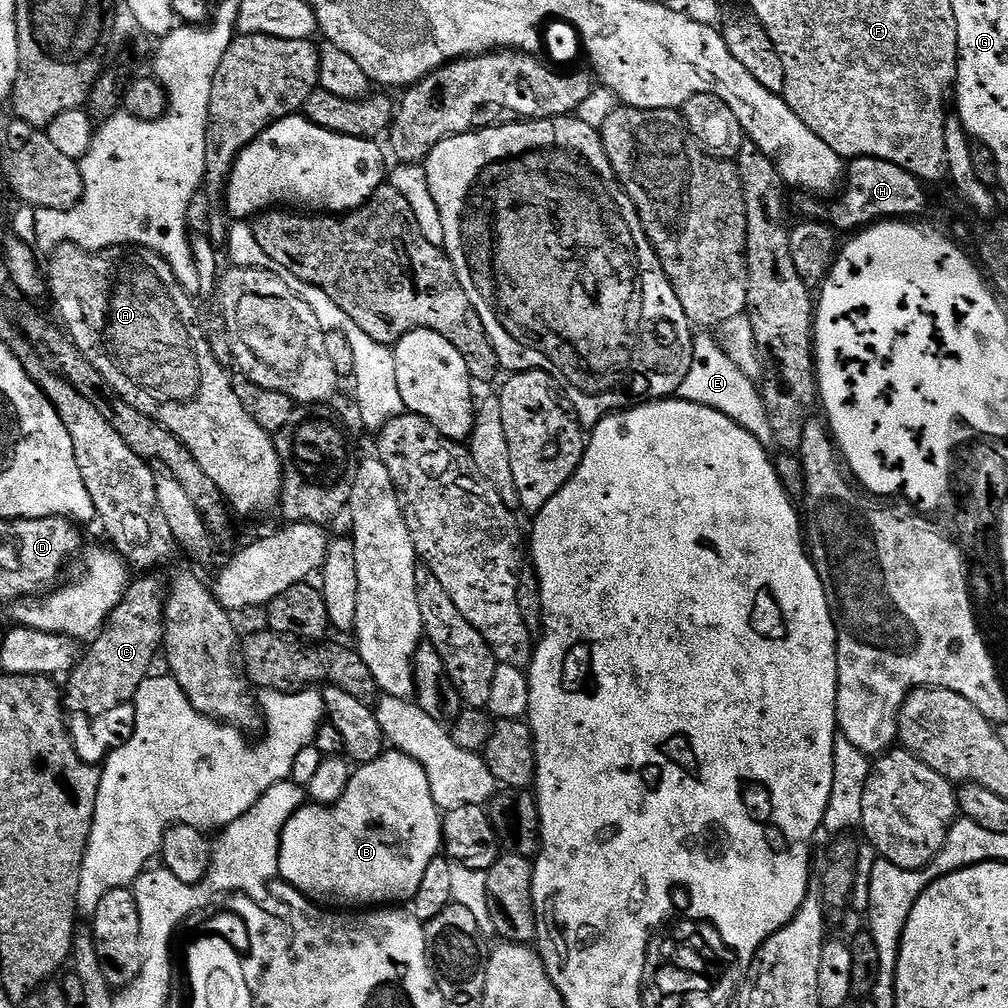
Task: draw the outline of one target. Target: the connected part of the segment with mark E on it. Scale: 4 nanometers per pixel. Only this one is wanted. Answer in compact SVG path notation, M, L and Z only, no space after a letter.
M704 330L692 341L692 361L690 374L682 378L679 399L701 404L707 408L726 414L742 430L754 434L758 442L765 446L775 445L774 430L770 426L770 414L766 414L766 406L761 389L753 377L747 376L738 365L726 354L723 344L711 331Z

